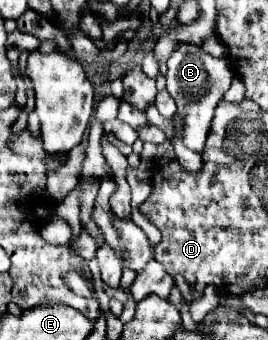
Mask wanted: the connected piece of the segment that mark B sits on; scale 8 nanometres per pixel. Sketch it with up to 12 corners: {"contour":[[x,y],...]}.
{"contour":[[178,43],[168,59],[168,93],[184,129],[202,129],[234,73],[202,45]]}

